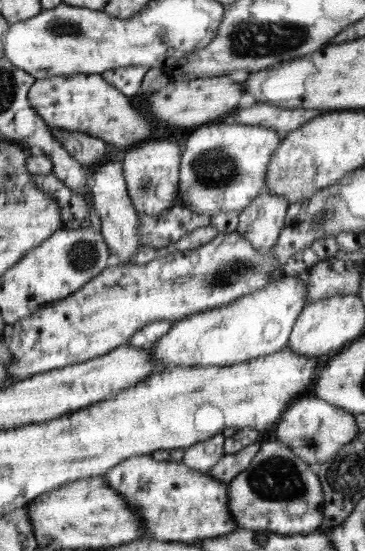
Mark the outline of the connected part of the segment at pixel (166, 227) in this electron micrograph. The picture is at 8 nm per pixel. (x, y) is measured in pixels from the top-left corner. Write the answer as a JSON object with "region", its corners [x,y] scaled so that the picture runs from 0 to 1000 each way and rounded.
{"region":[[[479,370],[433,390],[389,392],[389,441],[447,450],[485,439],[534,416],[575,410],[578,392],[537,387],[521,374]]]}

